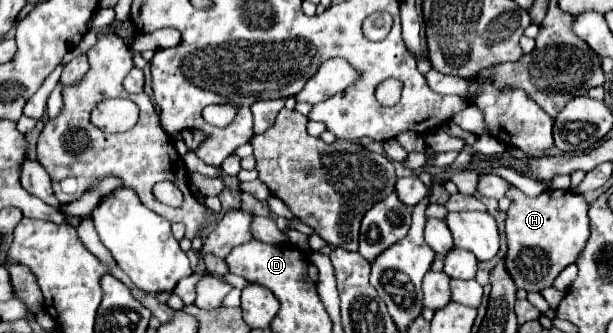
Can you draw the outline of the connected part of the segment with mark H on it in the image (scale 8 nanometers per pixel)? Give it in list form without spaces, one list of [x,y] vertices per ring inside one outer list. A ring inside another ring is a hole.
[[[514,185],[506,197],[512,201],[506,217],[506,269],[512,275],[516,287],[526,291],[546,289],[564,267],[576,261],[588,241],[588,203],[582,195],[556,189],[544,191],[536,197],[528,197]]]

